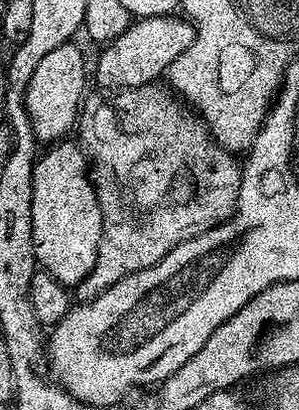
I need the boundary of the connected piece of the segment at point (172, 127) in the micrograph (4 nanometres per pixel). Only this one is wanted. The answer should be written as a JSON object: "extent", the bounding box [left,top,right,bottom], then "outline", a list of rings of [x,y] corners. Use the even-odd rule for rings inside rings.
{"extent":[73,83,243,302],"outline":[[[152,83],[143,85],[141,88],[120,90],[114,97],[116,99],[113,106],[105,101],[91,103],[88,106],[86,104],[77,121],[77,134],[79,133],[77,141],[83,146],[84,153],[89,160],[89,176],[94,183],[98,205],[102,211],[101,243],[97,247],[97,263],[93,267],[93,271],[89,271],[87,278],[79,282],[73,289],[74,296],[80,302],[91,301],[98,293],[105,291],[110,285],[117,283],[129,273],[153,267],[165,255],[169,255],[169,251],[173,251],[173,247],[177,247],[182,241],[193,239],[197,235],[223,224],[224,221],[229,221],[231,216],[235,214],[235,204],[239,198],[239,184],[243,178],[240,162],[238,160],[235,162],[231,158],[234,156],[215,142],[214,137],[211,136],[211,130],[198,116],[195,116],[196,118],[190,117],[186,113],[188,110],[168,88],[164,87],[163,89],[160,84]]]}

